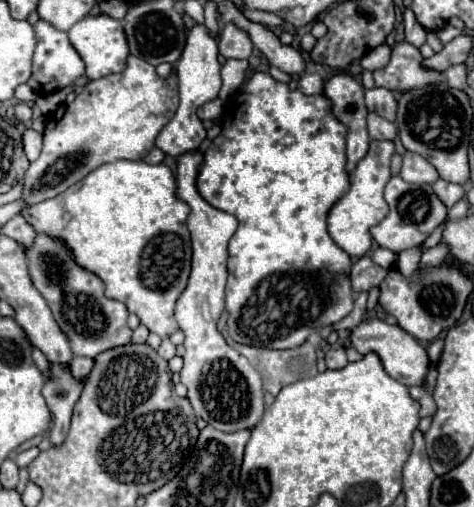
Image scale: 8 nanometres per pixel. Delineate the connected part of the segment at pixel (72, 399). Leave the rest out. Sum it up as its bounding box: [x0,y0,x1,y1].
[43,363,83,445]

